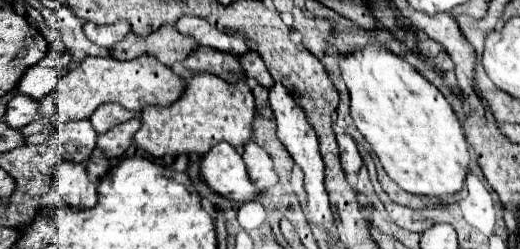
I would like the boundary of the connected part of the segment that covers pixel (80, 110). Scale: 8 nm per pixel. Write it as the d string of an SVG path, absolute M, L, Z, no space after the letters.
M85 57L75 69L61 77L55 91L39 99L39 115L49 121L49 127L59 129L69 121L83 121L103 103L117 103L137 113L145 105L171 105L181 95L185 81L173 69L161 65L155 57L137 57L137 61L117 61L101 57Z

